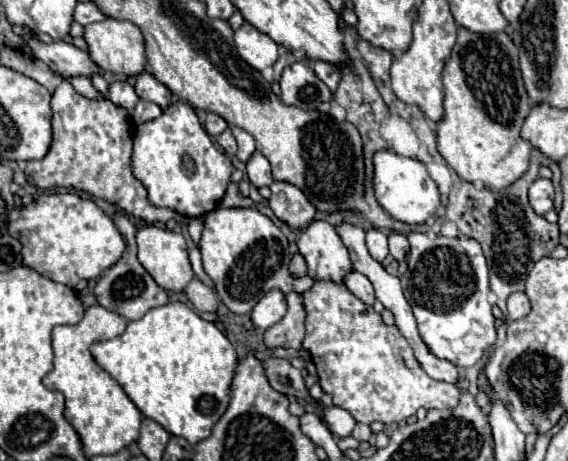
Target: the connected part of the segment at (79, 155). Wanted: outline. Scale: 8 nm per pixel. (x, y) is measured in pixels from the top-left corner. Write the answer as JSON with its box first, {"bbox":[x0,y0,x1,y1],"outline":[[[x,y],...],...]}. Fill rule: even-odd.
{"bbox":[25,81,181,225],"outline":[[[63,81],[51,99],[53,107],[53,145],[49,153],[41,161],[27,161],[25,175],[27,181],[39,189],[51,191],[55,187],[73,187],[77,191],[85,191],[93,197],[105,199],[125,213],[141,219],[147,225],[167,223],[175,219],[181,223],[181,215],[173,209],[161,209],[149,203],[147,191],[133,177],[131,169],[131,123],[129,111],[113,105],[109,99],[89,101],[81,97],[69,81]]]}

